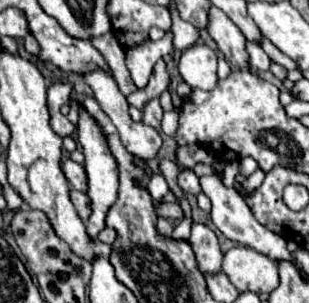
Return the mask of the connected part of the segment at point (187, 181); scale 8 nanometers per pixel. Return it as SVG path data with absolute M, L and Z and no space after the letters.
M183 171L177 179L179 187L183 193L193 193L193 195L199 195L201 193L201 185L199 185L199 177L193 173L193 171Z

